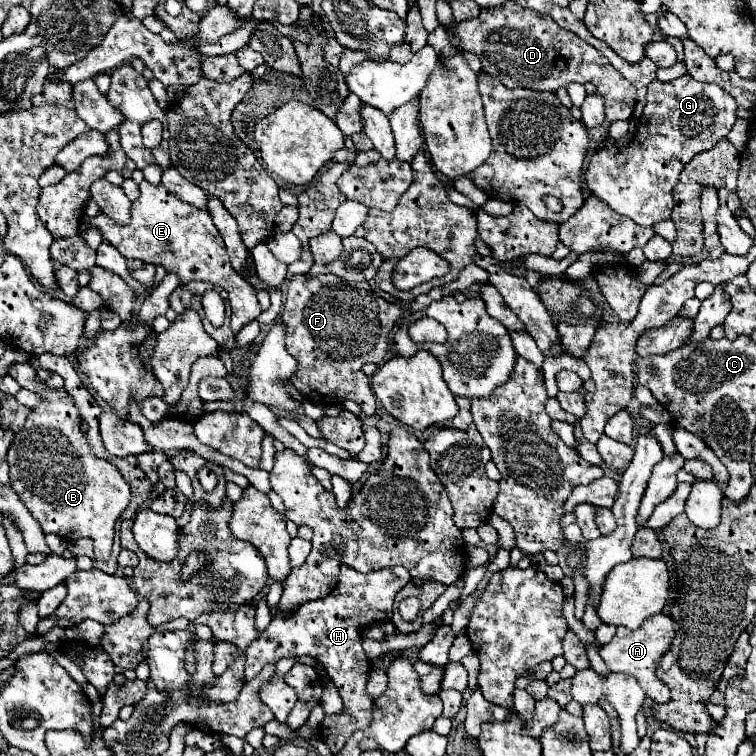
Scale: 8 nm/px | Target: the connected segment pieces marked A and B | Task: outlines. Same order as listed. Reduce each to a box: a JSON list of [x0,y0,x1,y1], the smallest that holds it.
[[600,613,674,703],[8,363,130,561]]

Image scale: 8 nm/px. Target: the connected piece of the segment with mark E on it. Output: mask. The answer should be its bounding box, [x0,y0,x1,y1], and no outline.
[80,181,262,335]

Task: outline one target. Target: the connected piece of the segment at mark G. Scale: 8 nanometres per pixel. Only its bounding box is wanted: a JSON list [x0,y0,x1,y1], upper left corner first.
[584,75,736,227]

